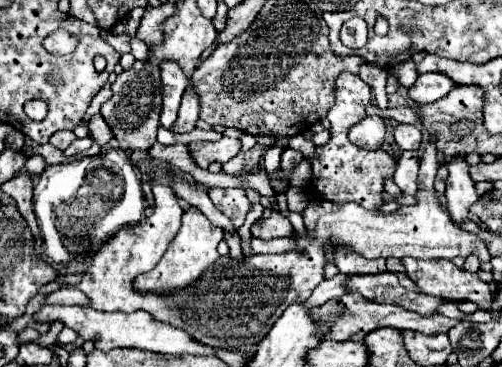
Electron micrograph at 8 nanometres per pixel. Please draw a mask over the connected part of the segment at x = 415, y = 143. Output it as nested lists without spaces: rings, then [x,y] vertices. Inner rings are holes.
[[[399,123],[399,125],[395,127],[395,143],[397,143],[403,151],[419,149],[419,145],[421,145],[421,131],[419,131],[415,125]]]

